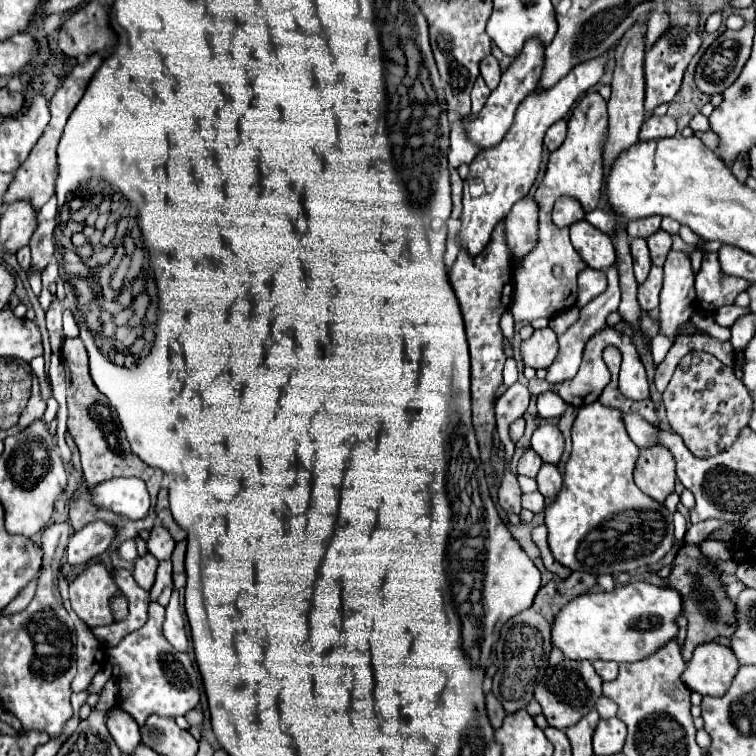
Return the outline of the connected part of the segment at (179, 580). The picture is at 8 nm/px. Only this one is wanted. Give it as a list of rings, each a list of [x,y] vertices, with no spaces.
[[[183,540],[175,546],[173,558],[171,558],[171,562],[173,562],[173,580],[175,580],[175,588],[179,592],[183,592],[185,580],[187,580],[187,576],[185,576],[185,550],[187,550],[187,542]]]

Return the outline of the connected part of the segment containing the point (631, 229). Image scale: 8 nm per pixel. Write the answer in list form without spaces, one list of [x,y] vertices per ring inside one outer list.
[[[649,216],[647,220],[631,220],[627,224],[627,234],[629,238],[649,238],[659,230],[659,226],[661,226],[659,216]]]

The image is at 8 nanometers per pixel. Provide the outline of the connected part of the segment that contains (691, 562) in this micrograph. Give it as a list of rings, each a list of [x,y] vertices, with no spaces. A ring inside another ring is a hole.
[[[683,544],[677,550],[671,574],[667,578],[667,586],[677,590],[683,598],[683,616],[687,618],[687,640],[681,648],[681,654],[685,662],[691,660],[691,654],[699,644],[713,642],[719,636],[733,636],[733,632],[737,630],[735,602],[727,596],[725,586],[721,584],[721,572],[709,564],[709,558],[701,552],[699,544]]]

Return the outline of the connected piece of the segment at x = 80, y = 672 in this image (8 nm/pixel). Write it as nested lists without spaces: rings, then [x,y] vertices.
[[[68,600],[64,601],[64,607],[73,619],[77,636],[75,646],[77,676],[71,682],[71,690],[83,692],[91,684],[93,676],[101,670],[101,666],[105,662],[105,650],[103,650],[101,642],[91,634],[90,627],[75,614]]]

